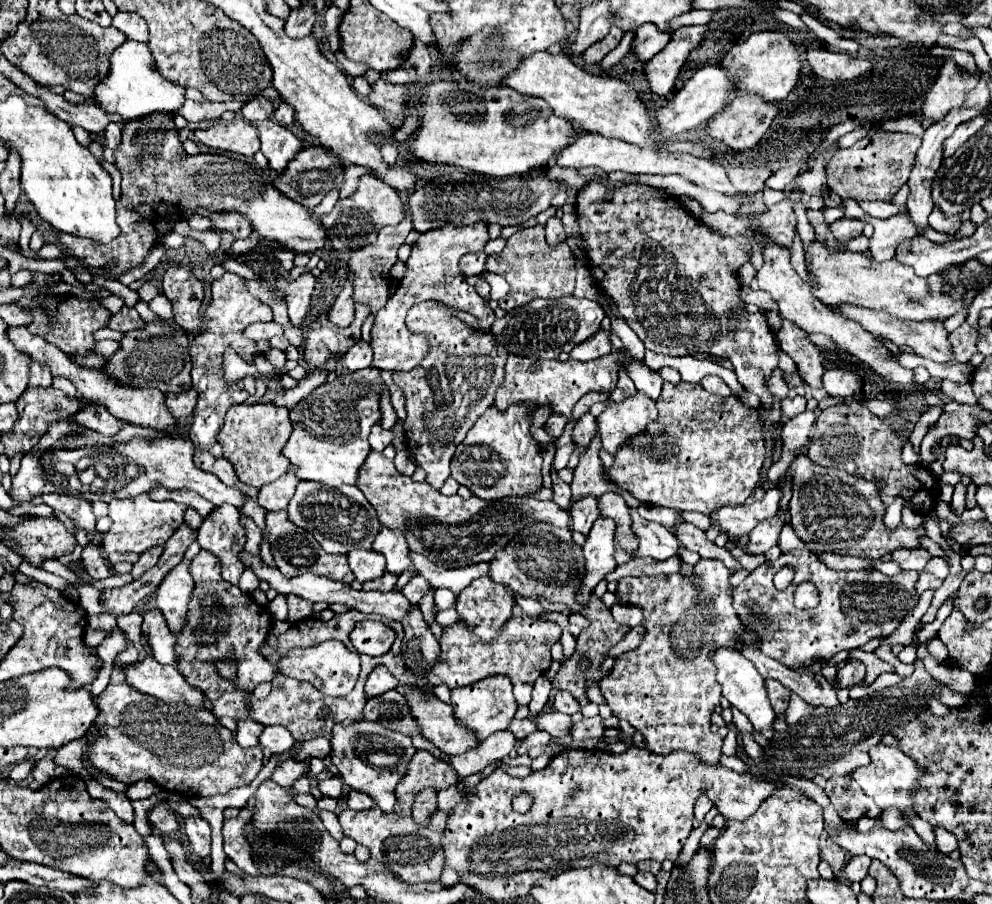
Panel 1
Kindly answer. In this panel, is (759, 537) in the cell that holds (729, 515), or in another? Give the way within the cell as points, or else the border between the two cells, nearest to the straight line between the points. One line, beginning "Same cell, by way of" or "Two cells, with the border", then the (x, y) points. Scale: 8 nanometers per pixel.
Two cells, with the border (749, 535), (750, 532), (752, 532), (752, 530), (762, 520), (776, 516), (777, 511), (780, 509), (781, 490), (779, 489), (779, 487)

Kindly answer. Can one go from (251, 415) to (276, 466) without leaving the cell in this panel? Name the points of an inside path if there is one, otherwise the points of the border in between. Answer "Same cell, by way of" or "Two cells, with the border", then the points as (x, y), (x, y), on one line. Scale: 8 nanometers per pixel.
Same cell, by way of (257, 442)

